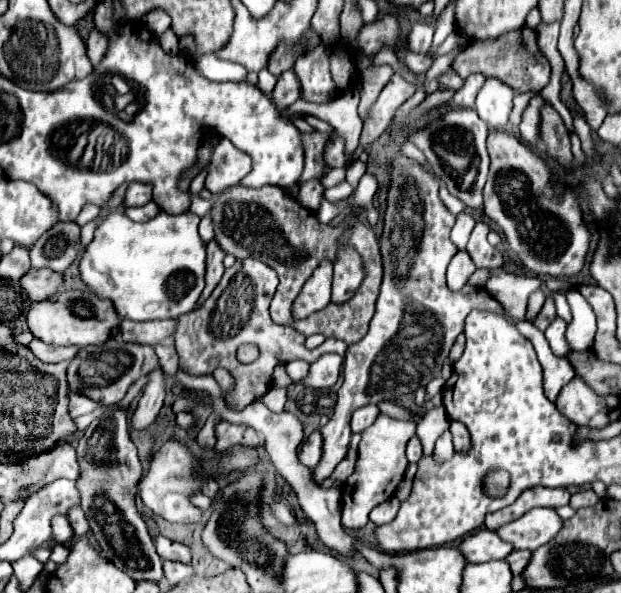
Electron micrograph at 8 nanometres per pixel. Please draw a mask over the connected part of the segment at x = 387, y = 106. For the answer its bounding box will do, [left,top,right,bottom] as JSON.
[360,76,415,146]

